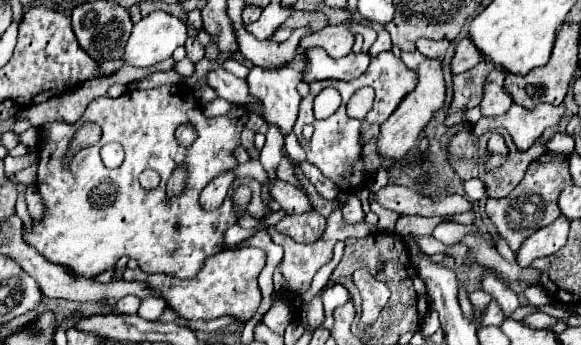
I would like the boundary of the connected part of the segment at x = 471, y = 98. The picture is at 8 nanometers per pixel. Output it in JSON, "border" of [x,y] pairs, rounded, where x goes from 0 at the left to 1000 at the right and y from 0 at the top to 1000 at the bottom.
{"border":[[[831,171],[824,188],[818,188],[814,200],[783,217],[780,223],[780,299],[776,299],[776,328],[787,316],[811,316],[818,304],[828,299],[831,281],[831,246],[838,229],[838,212],[845,212],[845,200],[852,194],[849,177]]]}

